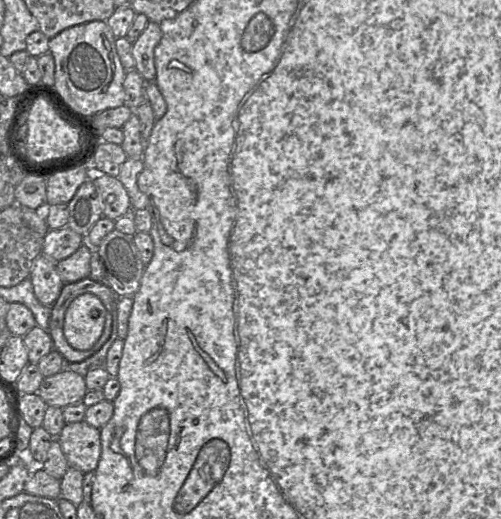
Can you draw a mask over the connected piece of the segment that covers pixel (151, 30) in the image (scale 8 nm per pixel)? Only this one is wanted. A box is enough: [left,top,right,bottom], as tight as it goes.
[132,21,160,82]

